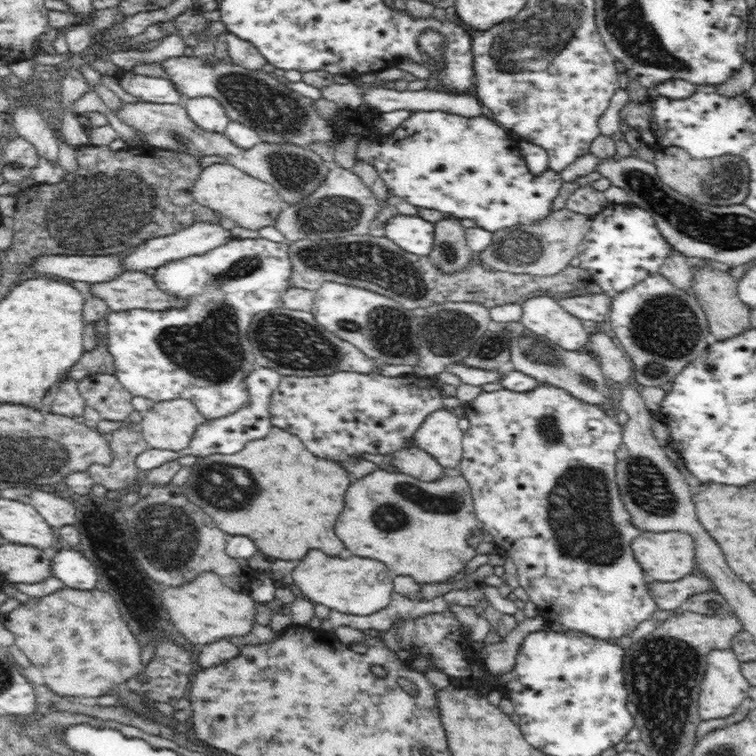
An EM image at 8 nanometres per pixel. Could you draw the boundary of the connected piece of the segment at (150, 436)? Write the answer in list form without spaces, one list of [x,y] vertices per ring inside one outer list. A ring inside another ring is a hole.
[[[174,399],[155,403],[142,412],[143,440],[148,448],[179,453],[191,444],[191,438],[199,426],[208,424],[198,406],[186,399]]]

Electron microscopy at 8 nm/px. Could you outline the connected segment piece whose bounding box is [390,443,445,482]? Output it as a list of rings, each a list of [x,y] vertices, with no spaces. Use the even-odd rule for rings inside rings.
[[[410,445],[392,452],[392,466],[396,466],[400,473],[419,478],[424,482],[434,482],[444,473],[444,467],[418,446]]]

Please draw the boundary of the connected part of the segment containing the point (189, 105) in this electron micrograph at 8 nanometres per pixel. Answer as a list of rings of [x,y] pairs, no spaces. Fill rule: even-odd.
[[[210,96],[189,98],[184,107],[193,124],[208,133],[224,133],[230,122],[224,107]]]

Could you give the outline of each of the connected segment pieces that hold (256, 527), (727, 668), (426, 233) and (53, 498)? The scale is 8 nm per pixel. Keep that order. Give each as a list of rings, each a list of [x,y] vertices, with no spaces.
[[[274,427],[270,428],[270,434],[266,435],[264,438],[253,440],[247,442],[244,445],[244,448],[236,454],[213,454],[207,457],[197,457],[197,461],[190,467],[190,475],[187,477],[186,482],[183,483],[183,493],[187,495],[187,498],[190,499],[195,506],[198,506],[202,511],[204,511],[212,520],[216,523],[216,526],[228,535],[240,535],[248,536],[254,540],[256,548],[268,556],[272,556],[271,559],[279,560],[302,560],[304,554],[308,550],[322,550],[330,556],[338,556],[342,550],[344,550],[344,544],[338,540],[338,536],[334,534],[334,522],[344,506],[344,492],[346,488],[350,486],[350,480],[348,476],[352,476],[334,459],[322,460],[322,458],[316,458],[312,456],[306,446],[303,445],[303,442],[296,436],[289,434],[286,430]]]
[[[711,650],[707,654],[707,669],[701,684],[699,694],[699,717],[701,720],[726,718],[734,713],[744,698],[748,698],[748,688],[751,684],[742,673],[742,662],[736,653],[728,650]]]
[[[396,215],[385,224],[385,237],[410,254],[427,257],[434,242],[434,223],[418,216]]]
[[[34,489],[29,496],[29,504],[42,515],[50,527],[59,529],[76,522],[76,509],[62,493]]]

